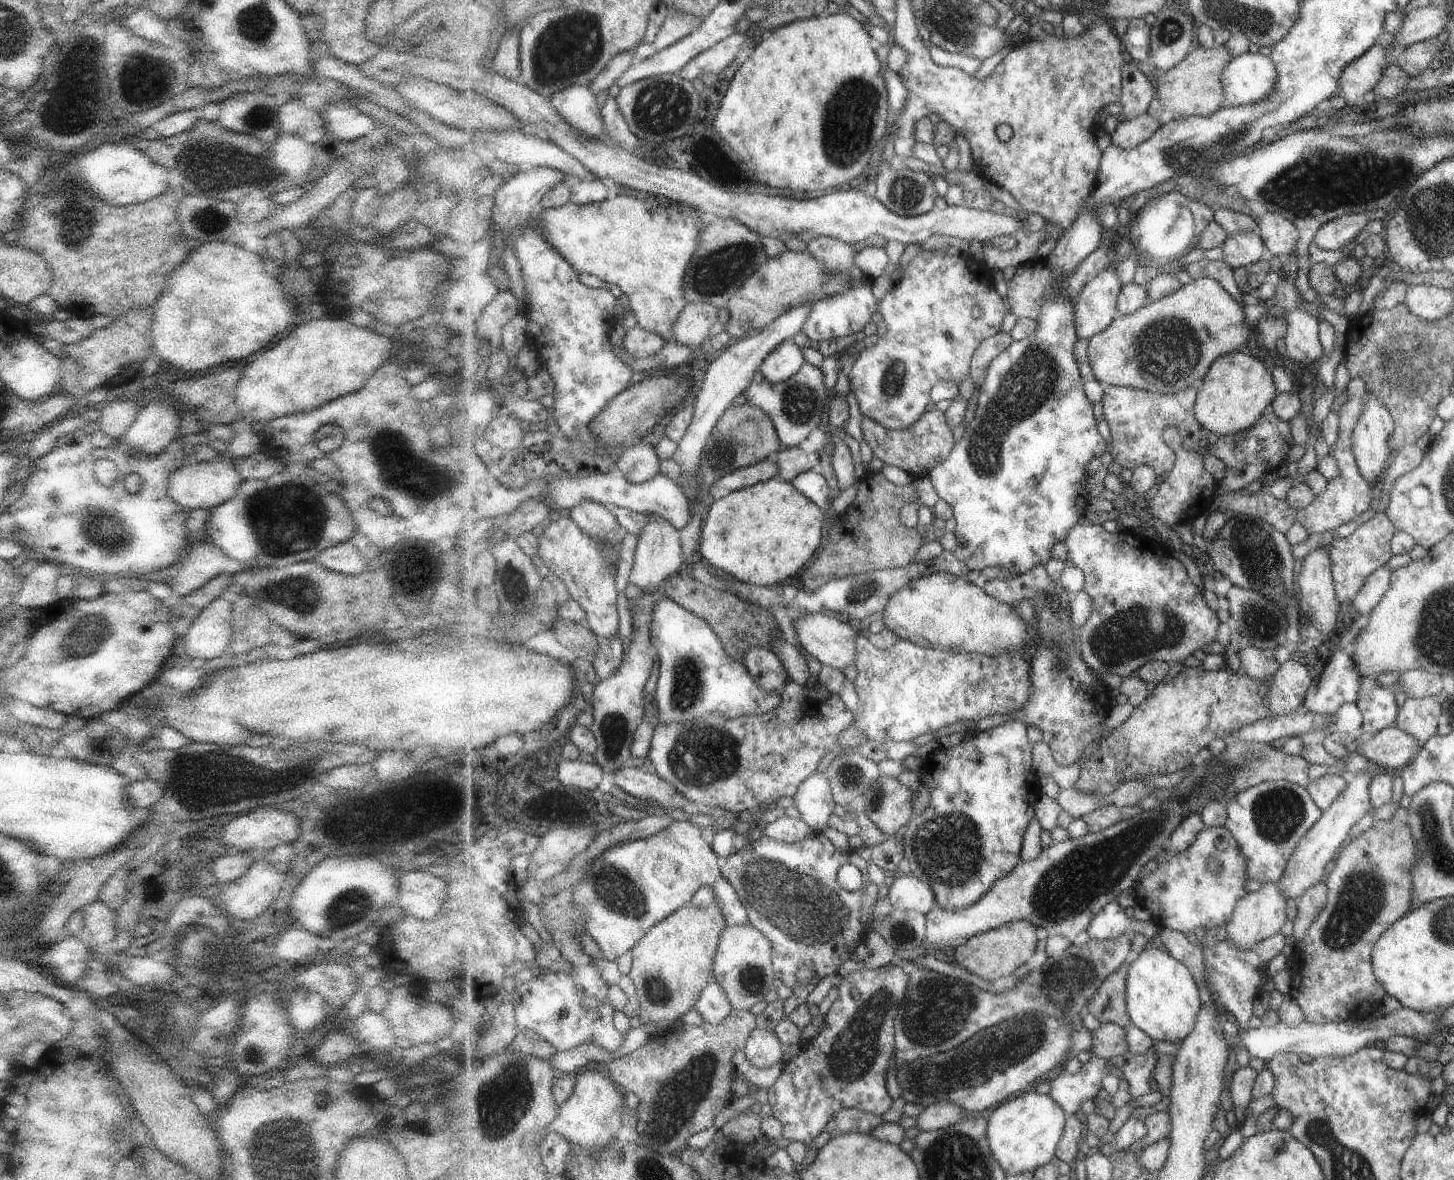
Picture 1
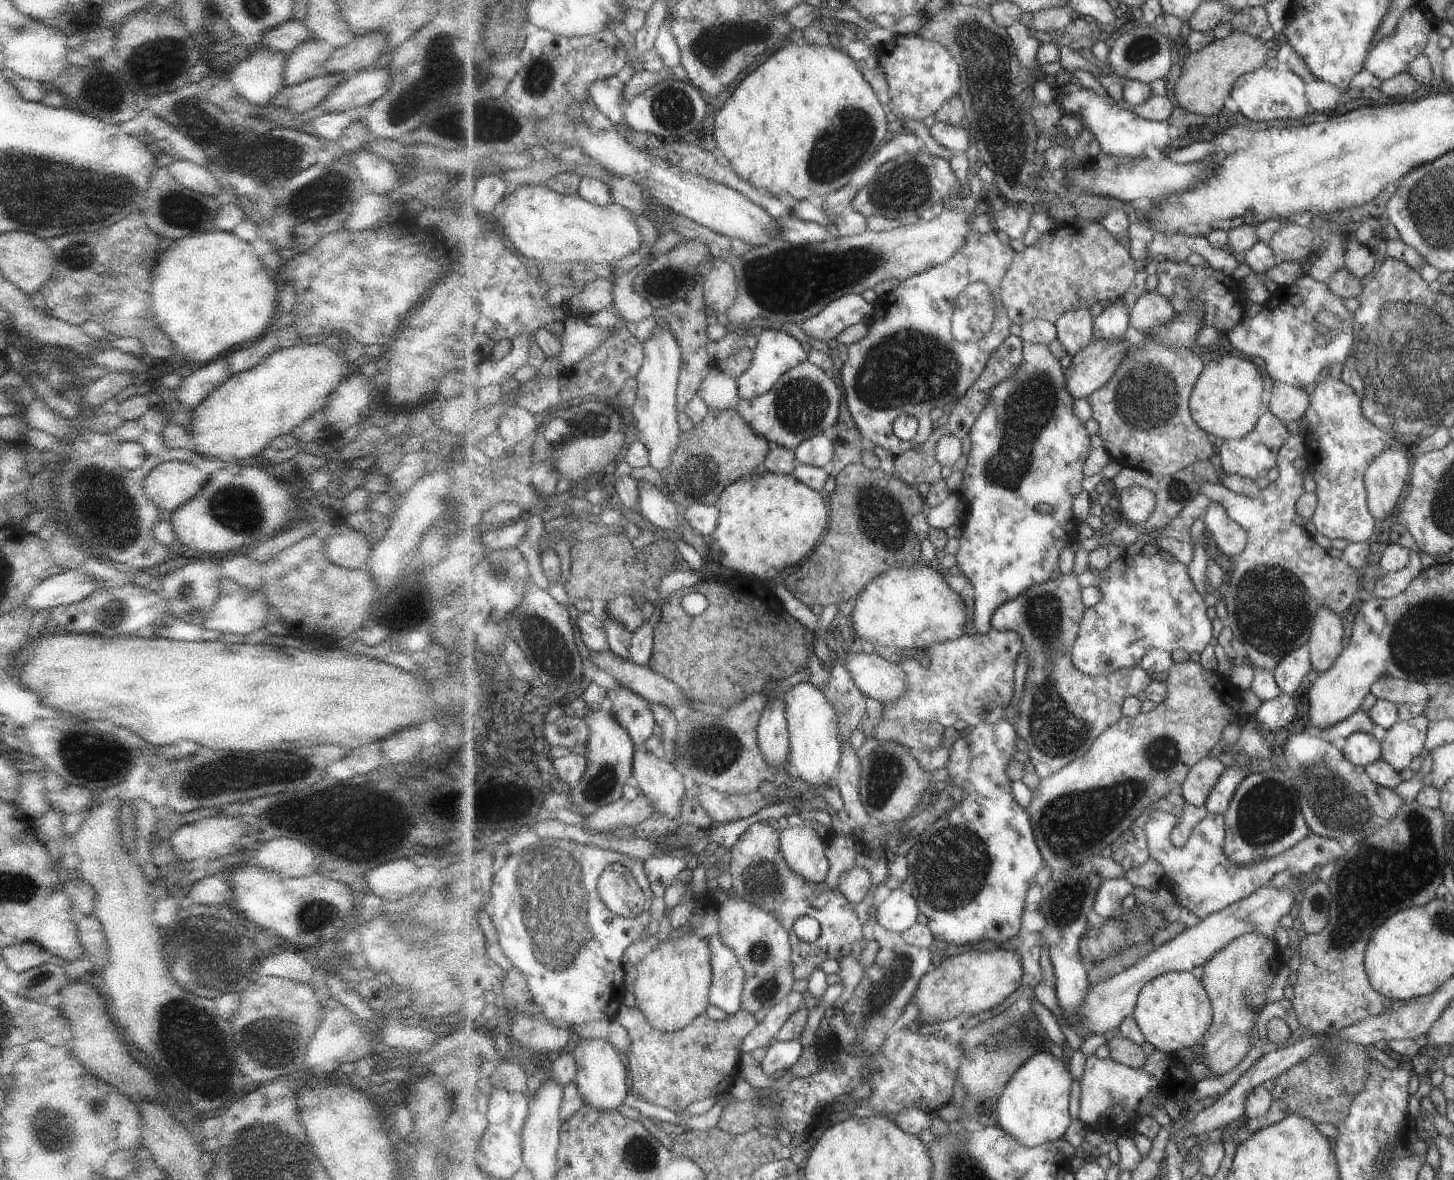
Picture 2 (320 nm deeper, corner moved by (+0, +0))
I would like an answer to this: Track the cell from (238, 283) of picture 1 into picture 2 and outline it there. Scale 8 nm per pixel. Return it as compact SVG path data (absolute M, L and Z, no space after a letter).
M213 228L198 235L174 240L155 261L150 272L152 311L158 327L167 335L175 354L193 363L208 363L228 355L239 345L255 342L273 323L278 314L279 284L265 272L263 263L253 253L250 243L231 231Z

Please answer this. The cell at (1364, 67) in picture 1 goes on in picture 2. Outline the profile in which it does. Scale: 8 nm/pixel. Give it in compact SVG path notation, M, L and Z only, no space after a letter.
M1418 3L1405 9L1401 13L1401 16L1399 16L1393 32L1389 36L1382 37L1373 46L1373 49L1369 50L1368 56L1365 57L1364 69L1381 81L1395 77L1396 74L1405 73L1410 61L1413 61L1418 55L1424 52L1428 36L1434 30L1431 28L1431 22L1427 20L1425 14L1427 12L1423 12L1423 8Z

